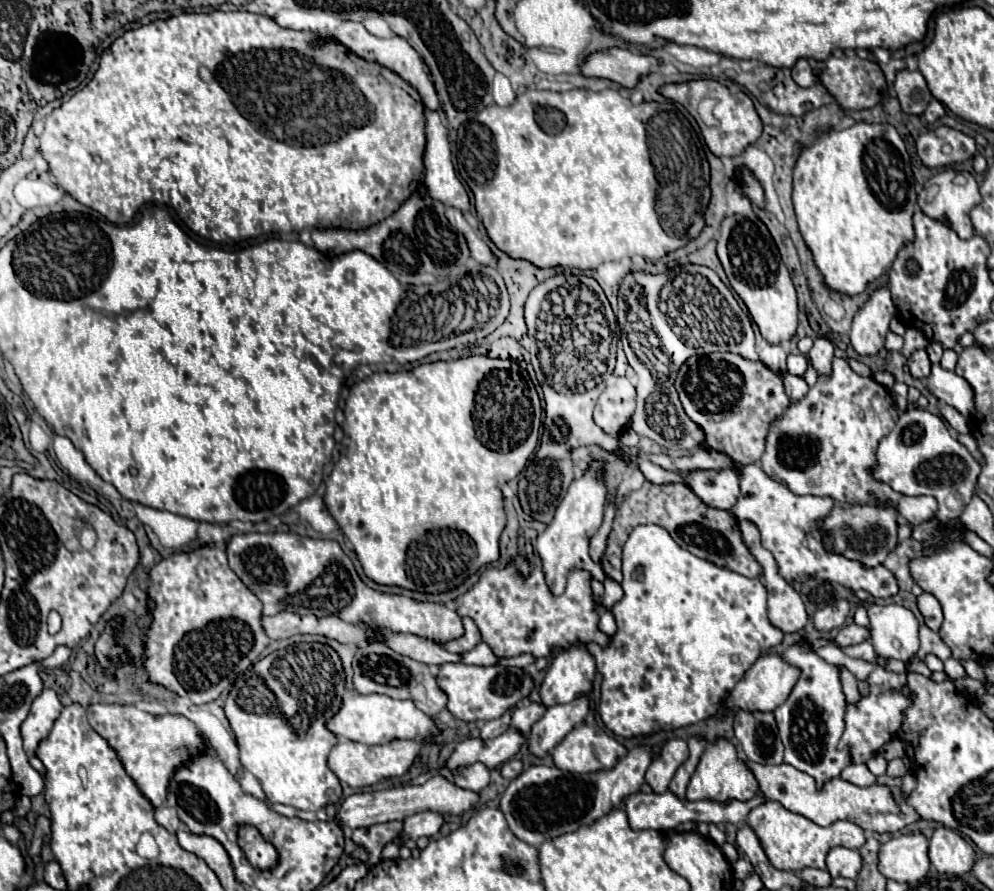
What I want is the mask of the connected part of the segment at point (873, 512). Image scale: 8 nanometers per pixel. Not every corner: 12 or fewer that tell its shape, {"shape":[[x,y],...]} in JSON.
{"shape":[[834,506],[826,546],[872,568],[896,548],[892,508]]}

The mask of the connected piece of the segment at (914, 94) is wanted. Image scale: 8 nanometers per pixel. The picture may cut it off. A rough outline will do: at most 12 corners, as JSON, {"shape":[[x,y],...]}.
{"shape":[[902,70],[896,76],[900,106],[922,116],[932,94],[924,76]]}

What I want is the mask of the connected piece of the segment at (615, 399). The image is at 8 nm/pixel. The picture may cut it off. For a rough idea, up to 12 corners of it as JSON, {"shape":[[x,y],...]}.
{"shape":[[604,376],[594,422],[612,436],[628,430],[636,390],[624,376]]}

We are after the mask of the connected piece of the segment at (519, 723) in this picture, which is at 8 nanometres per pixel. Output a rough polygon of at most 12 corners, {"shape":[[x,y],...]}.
{"shape":[[542,704],[516,706],[510,728],[528,736],[542,718]]}

